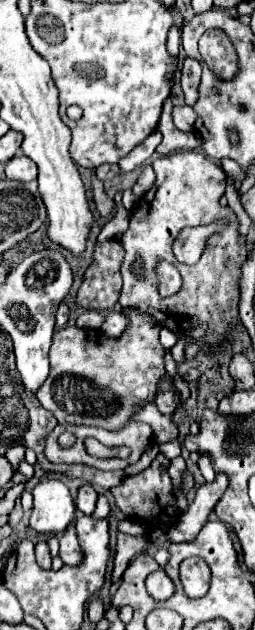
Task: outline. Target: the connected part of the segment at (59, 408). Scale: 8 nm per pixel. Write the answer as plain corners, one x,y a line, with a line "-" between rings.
126,308
130,326
120,338
108,338
100,330
84,330
68,324
54,334
50,348
50,376
36,390
38,402
54,414
58,424
82,424
118,432
132,420
136,408
154,402
158,382
166,376
164,354
158,342
160,324
148,314

